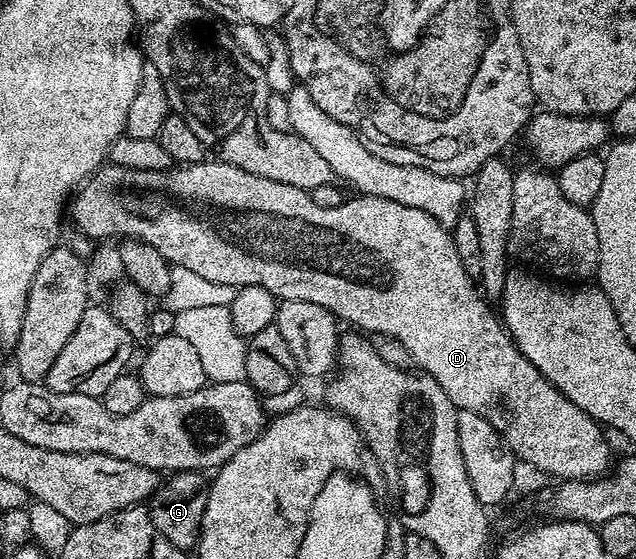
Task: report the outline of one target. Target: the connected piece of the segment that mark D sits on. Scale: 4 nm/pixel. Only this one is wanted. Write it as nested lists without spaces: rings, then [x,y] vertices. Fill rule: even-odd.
[[[204,161],[202,163],[188,163],[186,165],[176,166],[174,169],[168,169],[166,171],[146,171],[145,169],[125,169],[124,167],[116,167],[114,165],[104,165],[79,188],[77,194],[74,196],[73,202],[69,207],[69,219],[79,226],[78,234],[86,237],[92,241],[98,241],[98,239],[111,239],[114,235],[123,235],[124,240],[127,241],[142,241],[148,243],[153,249],[157,249],[157,253],[161,253],[161,257],[165,257],[167,262],[177,266],[190,269],[191,272],[197,273],[201,277],[205,277],[205,281],[217,281],[217,285],[229,285],[236,289],[245,286],[260,286],[262,289],[267,289],[269,293],[275,295],[279,301],[285,299],[296,299],[297,301],[313,301],[313,305],[321,305],[325,310],[331,312],[335,316],[336,320],[342,321],[344,324],[352,323],[352,328],[358,329],[363,333],[389,333],[389,337],[397,337],[397,341],[401,341],[401,345],[405,345],[405,349],[409,349],[411,354],[412,364],[417,365],[418,370],[425,375],[432,375],[437,381],[437,385],[441,385],[441,389],[445,389],[445,393],[449,397],[449,401],[453,401],[453,405],[460,411],[468,411],[469,413],[481,413],[481,417],[485,417],[485,421],[489,421],[489,425],[493,425],[493,429],[497,429],[497,433],[501,433],[501,437],[507,442],[508,449],[511,450],[512,455],[516,460],[522,461],[523,459],[527,463],[532,463],[539,471],[544,471],[547,475],[556,475],[556,480],[592,480],[597,479],[600,476],[608,474],[609,468],[612,466],[613,448],[607,441],[604,428],[601,424],[589,415],[578,408],[573,401],[566,398],[562,392],[557,390],[546,378],[526,359],[525,356],[518,350],[514,340],[507,332],[507,328],[501,322],[500,316],[493,310],[491,312],[492,304],[488,302],[486,298],[481,294],[480,288],[477,286],[476,280],[469,277],[469,273],[465,273],[465,265],[461,265],[461,257],[457,257],[457,245],[453,245],[453,237],[450,230],[446,227],[442,227],[438,221],[434,219],[429,213],[425,213],[421,209],[413,209],[413,205],[401,205],[397,201],[389,201],[385,197],[377,197],[376,195],[364,195],[362,193],[356,194],[356,199],[348,198],[341,205],[337,205],[333,209],[325,209],[322,205],[317,205],[311,200],[308,192],[297,189],[293,185],[281,185],[281,181],[269,181],[269,177],[257,177],[253,173],[245,173],[245,169],[237,169],[233,165],[224,163],[222,161]]]

